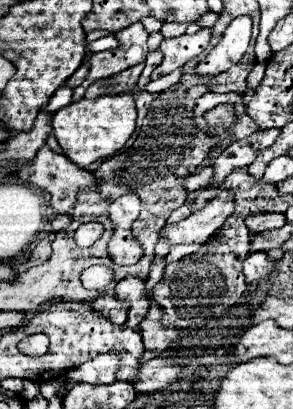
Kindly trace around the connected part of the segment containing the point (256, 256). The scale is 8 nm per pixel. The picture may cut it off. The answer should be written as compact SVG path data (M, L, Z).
M254 252L250 254L246 260L244 260L244 266L242 266L242 272L246 276L246 282L250 284L252 280L258 280L258 278L264 278L268 276L272 270L274 270L274 262L268 260L266 252Z

